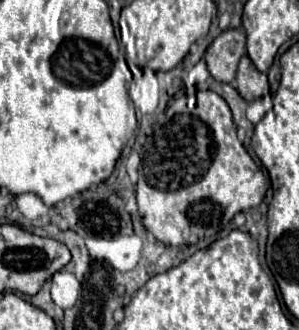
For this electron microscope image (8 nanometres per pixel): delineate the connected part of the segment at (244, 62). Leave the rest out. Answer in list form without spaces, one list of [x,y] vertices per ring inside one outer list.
[[[242,57],[240,59],[240,65],[238,65],[238,75],[236,75],[236,89],[240,93],[242,99],[246,101],[254,101],[254,99],[260,99],[264,89],[268,89],[268,83],[266,83],[266,75],[260,73],[250,57]]]

